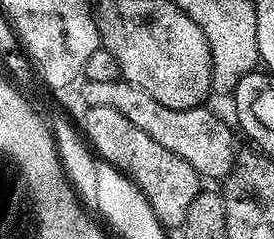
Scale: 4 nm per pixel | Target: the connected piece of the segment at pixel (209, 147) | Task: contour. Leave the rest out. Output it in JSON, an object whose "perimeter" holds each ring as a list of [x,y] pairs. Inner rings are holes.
{"perimeter":[[[122,79],[108,83],[88,82],[86,88],[85,99],[88,106],[113,107],[121,111],[131,123],[140,127],[141,131],[152,135],[161,147],[168,148],[169,151],[189,162],[202,178],[211,177],[219,181],[230,174],[235,167],[239,153],[236,151],[235,135],[230,127],[213,112],[207,110],[207,107],[187,109],[165,107],[144,88]]]}

